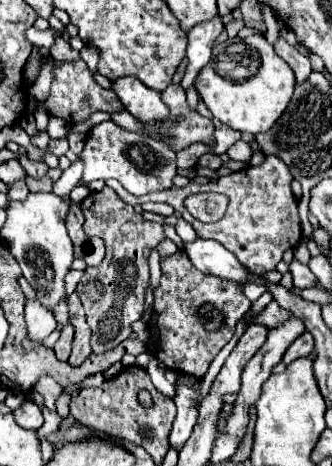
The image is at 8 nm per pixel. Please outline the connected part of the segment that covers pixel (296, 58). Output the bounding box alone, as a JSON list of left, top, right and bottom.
[274,37,312,83]

